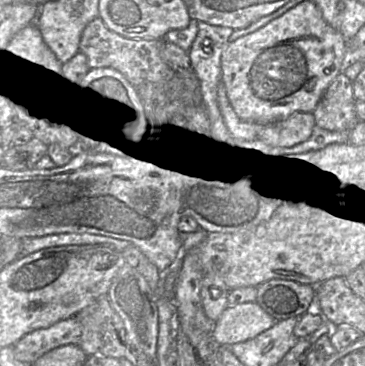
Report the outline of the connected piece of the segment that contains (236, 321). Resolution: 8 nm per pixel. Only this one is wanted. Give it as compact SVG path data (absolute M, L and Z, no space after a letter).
M257 302L228 305L213 325L213 340L218 347L254 339L276 321Z

